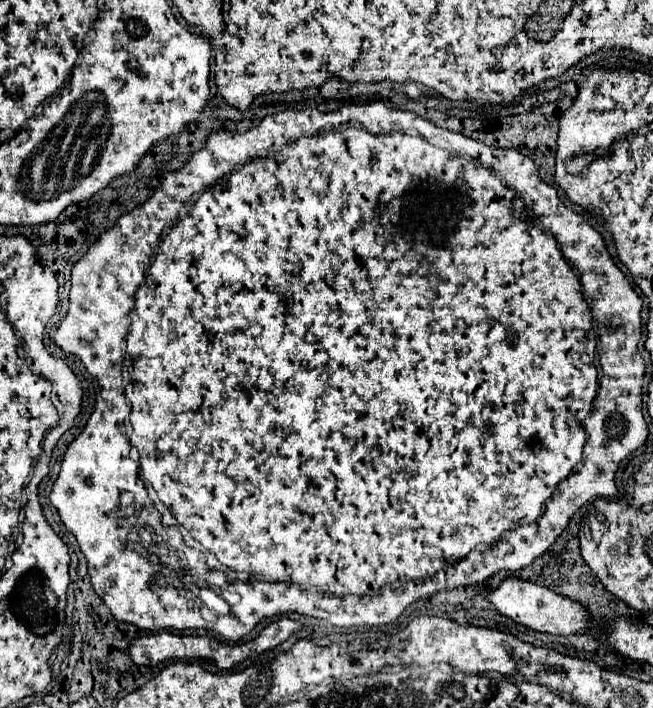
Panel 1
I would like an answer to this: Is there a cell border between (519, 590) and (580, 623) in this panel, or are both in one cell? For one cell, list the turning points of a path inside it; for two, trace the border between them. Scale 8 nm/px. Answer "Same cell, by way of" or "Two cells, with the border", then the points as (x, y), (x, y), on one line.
Same cell, by way of (533, 611)

